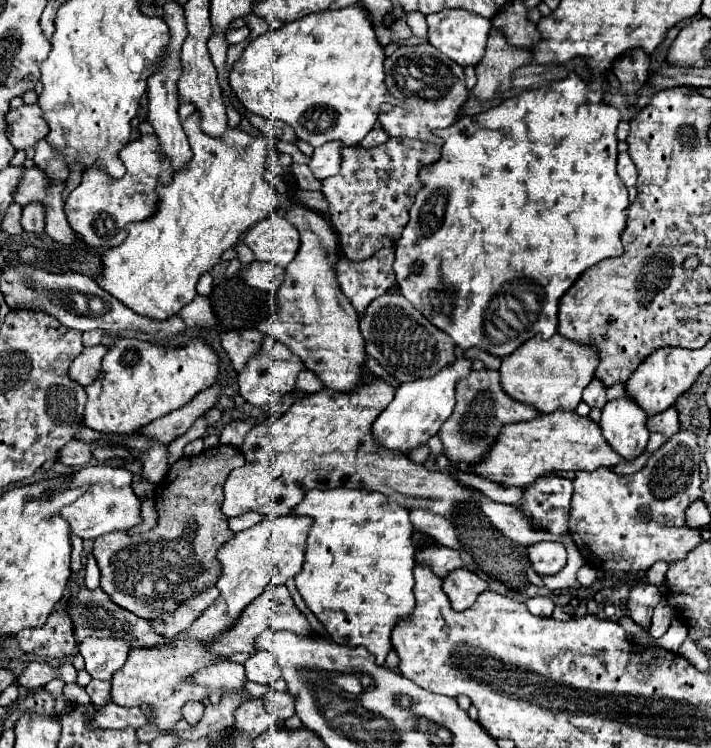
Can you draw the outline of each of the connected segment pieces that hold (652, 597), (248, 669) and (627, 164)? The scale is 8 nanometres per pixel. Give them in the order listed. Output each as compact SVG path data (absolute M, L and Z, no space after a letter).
M637 583L631 593L629 593L629 601L627 601L627 607L631 611L631 619L647 629L651 625L651 615L653 615L653 609L655 605L661 601L661 593L655 585L645 585L645 583Z
M255 653L251 655L247 661L245 661L245 675L249 681L253 683L261 683L261 685L273 685L279 675L281 675L281 669L277 665L277 661L273 659L271 653Z
M619 153L619 161L617 161L617 173L621 177L621 181L627 187L633 187L637 183L637 169L629 157L629 153Z

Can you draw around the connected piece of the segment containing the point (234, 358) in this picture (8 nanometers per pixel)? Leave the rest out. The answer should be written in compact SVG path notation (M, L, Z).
M241 329L241 331L227 331L221 335L221 345L225 353L231 359L231 365L235 371L241 371L241 367L247 363L247 359L259 349L263 343L265 333L257 329Z

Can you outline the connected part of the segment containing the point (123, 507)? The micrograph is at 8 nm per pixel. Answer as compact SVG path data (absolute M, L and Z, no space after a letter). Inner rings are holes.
M81 467L75 469L71 475L71 487L87 487L87 491L71 505L61 509L61 517L69 521L71 533L75 533L81 539L97 539L103 533L109 531L129 531L137 523L141 523L139 511L141 511L141 501L131 489L131 473L127 469L115 469L115 467Z

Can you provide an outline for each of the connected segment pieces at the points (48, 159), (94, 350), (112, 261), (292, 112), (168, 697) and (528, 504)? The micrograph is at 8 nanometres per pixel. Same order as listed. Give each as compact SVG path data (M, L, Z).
M45 139L37 143L33 163L35 163L35 167L39 167L43 173L47 173L47 177L49 177L53 183L63 183L63 181L67 181L67 169L65 169L63 157L61 157Z
M95 345L95 347L85 347L81 355L75 357L75 361L69 367L69 377L77 381L79 385L91 385L97 375L101 373L101 359L107 353L107 347Z
M193 113L187 121L183 121L183 129L193 149L193 159L183 171L173 175L171 185L157 189L157 213L143 223L129 223L125 227L125 241L119 247L107 249L101 255L101 273L97 273L95 277L101 289L117 297L131 311L157 321L173 317L187 303L191 303L197 295L195 285L201 275L211 271L221 261L221 255L231 249L251 225L261 221L265 215L271 215L278 206L277 192L263 175L267 171L267 149L273 141L269 137L253 137L239 127L227 129L223 137L213 139L201 131L197 119L197 113Z
M349 5L339 11L311 13L293 23L269 31L247 45L241 59L229 73L229 85L247 111L261 115L269 121L283 121L293 127L297 139L319 147L329 141L343 145L357 145L375 125L379 107L383 103L397 105L397 99L387 91L383 79L383 47L375 39L375 29L365 11Z
M301 515L287 517L265 517L255 527L237 533L227 545L223 545L217 553L223 571L217 579L215 587L221 591L217 601L193 621L193 625L185 631L185 635L177 635L177 643L163 645L157 649L131 649L125 665L117 669L111 677L111 701L117 705L137 705L141 711L149 713L149 723L159 731L171 731L175 723L181 719L181 707L187 701L205 701L207 689L187 681L197 669L217 661L207 649L209 641L213 641L219 633L229 629L241 611L265 591L269 583L285 583L293 579L301 571L305 541L313 521Z
M549 473L525 485L523 499L515 503L515 507L529 521L531 529L563 535L567 533L571 495L573 495L573 481Z

